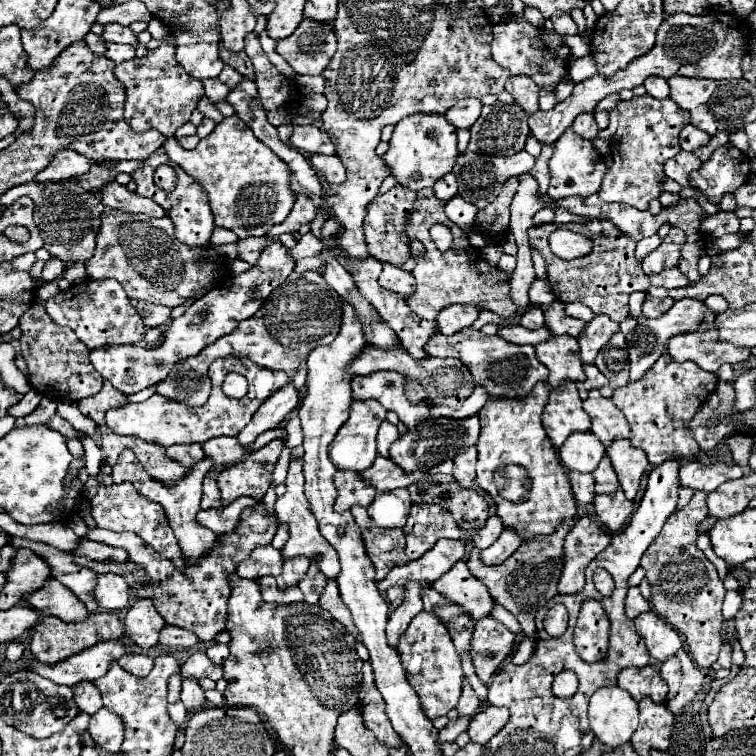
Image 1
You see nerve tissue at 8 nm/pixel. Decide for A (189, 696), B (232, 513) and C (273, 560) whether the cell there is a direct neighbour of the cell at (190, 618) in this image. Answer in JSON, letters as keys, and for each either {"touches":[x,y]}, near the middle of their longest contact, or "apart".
{"A":"apart","B":{"touches":[238,519]},"C":{"touches":[250,553]}}

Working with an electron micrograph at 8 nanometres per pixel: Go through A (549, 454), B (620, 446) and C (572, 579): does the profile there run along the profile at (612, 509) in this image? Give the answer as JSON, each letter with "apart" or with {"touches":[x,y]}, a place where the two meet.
{"A":"apart","B":{"touches":[625,494]},"C":{"touches":[602,524]}}

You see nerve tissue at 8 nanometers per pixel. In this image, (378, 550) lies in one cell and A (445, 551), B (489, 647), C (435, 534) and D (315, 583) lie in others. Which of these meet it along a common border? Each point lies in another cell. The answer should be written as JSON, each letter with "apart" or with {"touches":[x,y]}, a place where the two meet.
{"A":{"touches":[392,569]},"B":"apart","C":{"touches":[405,544]},"D":"apart"}

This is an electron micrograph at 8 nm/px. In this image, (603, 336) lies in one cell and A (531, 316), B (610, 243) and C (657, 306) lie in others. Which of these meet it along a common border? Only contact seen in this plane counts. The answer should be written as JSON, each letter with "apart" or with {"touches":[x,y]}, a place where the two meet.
{"A":"apart","B":{"touches":[607,316]},"C":"apart"}

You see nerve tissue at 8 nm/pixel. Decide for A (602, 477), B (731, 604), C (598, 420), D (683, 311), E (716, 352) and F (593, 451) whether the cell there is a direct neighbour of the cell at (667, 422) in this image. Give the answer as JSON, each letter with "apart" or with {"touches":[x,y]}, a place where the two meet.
{"A":"apart","B":"apart","C":{"touches":[623,415]},"D":{"touches":[649,368]},"E":{"touches":[691,361]},"F":"apart"}

